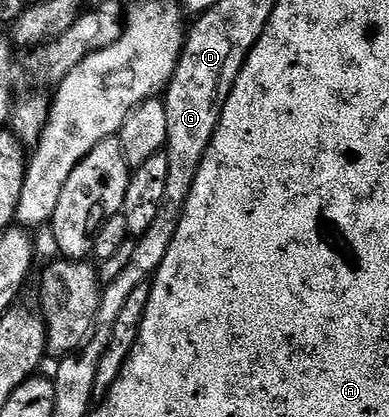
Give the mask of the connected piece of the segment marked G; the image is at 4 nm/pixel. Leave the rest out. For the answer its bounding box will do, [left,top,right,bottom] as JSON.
[114,82,218,302]

